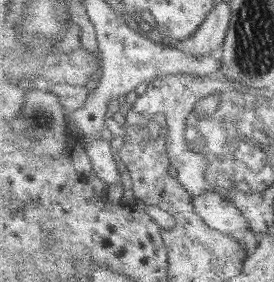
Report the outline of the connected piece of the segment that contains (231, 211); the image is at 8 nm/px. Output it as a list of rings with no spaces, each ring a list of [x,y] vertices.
[[[214,189],[194,196],[192,203],[204,222],[216,231],[236,232],[251,226],[249,219],[235,203],[220,196],[220,193]]]

